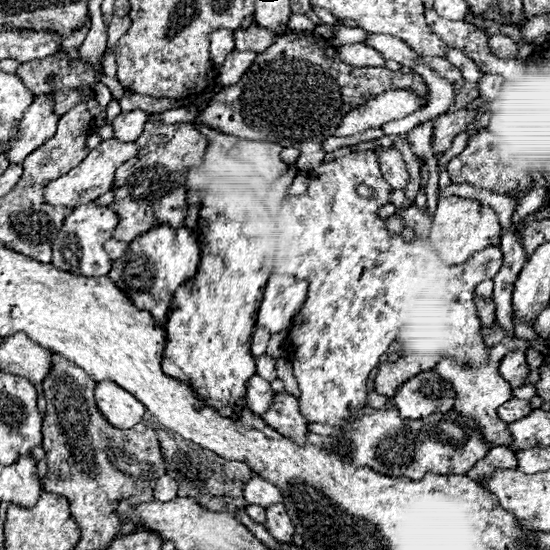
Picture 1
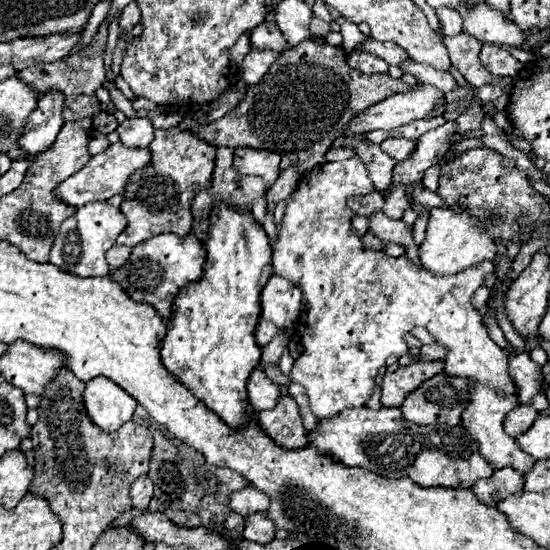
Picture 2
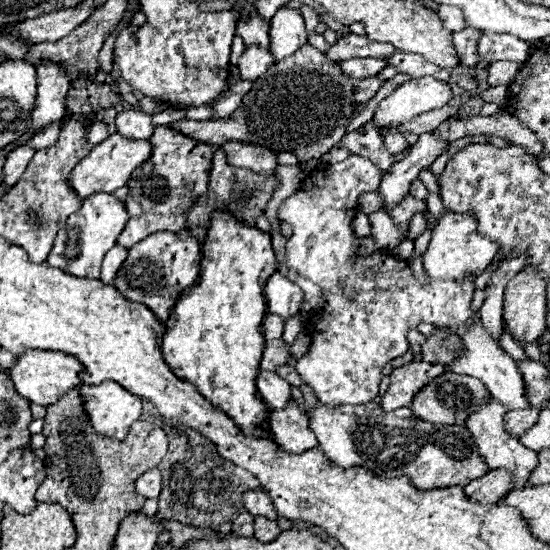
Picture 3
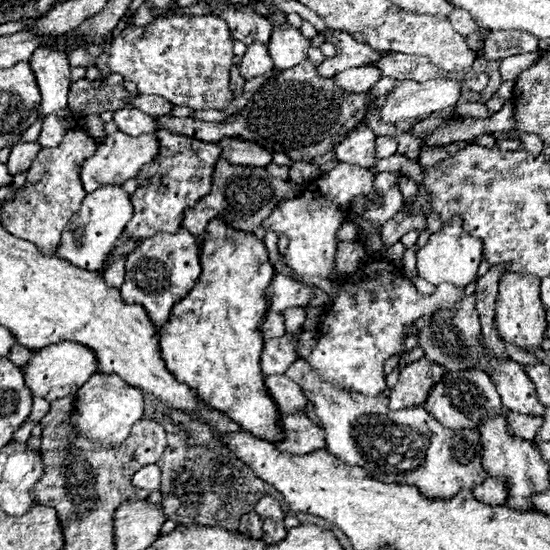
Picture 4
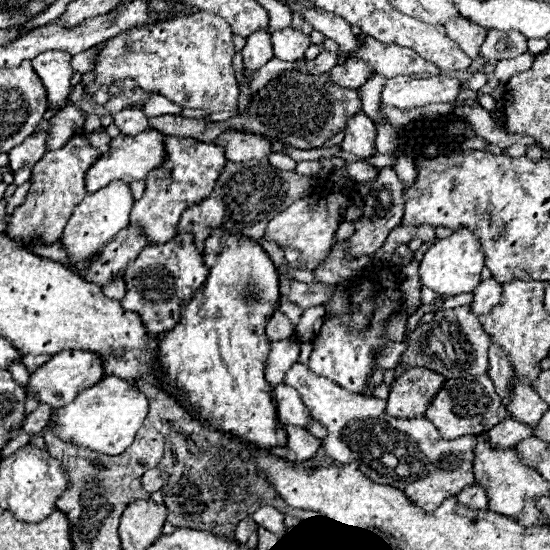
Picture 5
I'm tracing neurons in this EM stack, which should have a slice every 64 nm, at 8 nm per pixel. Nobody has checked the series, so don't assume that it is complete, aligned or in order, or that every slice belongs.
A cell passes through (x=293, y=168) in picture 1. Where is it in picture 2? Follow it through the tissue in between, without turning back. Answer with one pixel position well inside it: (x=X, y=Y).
(x=269, y=225)

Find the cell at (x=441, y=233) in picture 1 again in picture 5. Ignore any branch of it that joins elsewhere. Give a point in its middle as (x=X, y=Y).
(x=453, y=266)

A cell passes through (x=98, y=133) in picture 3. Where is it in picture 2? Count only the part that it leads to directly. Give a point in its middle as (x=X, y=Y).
(x=99, y=143)

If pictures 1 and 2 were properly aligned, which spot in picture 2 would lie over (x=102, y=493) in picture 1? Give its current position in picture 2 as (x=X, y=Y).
(x=84, y=493)

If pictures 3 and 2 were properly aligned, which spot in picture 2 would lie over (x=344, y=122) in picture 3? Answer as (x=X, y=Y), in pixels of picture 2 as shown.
(x=345, y=122)

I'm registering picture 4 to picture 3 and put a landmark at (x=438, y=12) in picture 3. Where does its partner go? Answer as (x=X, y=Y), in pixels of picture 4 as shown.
(x=446, y=13)

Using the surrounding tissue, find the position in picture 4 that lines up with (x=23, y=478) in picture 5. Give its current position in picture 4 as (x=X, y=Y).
(x=14, y=475)

